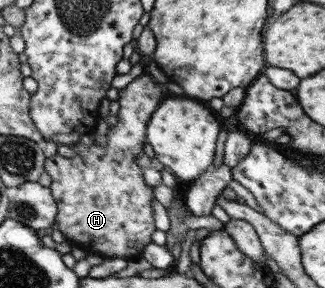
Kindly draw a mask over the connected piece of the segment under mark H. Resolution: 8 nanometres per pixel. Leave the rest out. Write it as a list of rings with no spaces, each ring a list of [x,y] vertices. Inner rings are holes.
[[[146,72],[136,76],[119,90],[120,111],[117,114],[118,123],[109,127],[106,143],[95,143],[86,139],[83,145],[74,148],[74,155],[56,154],[45,159],[45,171],[50,175],[52,195],[57,203],[58,229],[70,243],[81,246],[87,253],[98,254],[104,258],[126,258],[142,256],[145,247],[152,243],[151,235],[156,229],[152,210],[153,191],[144,182],[143,170],[136,164],[136,156],[143,152],[147,143],[147,123],[151,115],[158,109],[158,99],[164,95],[159,82]]]

